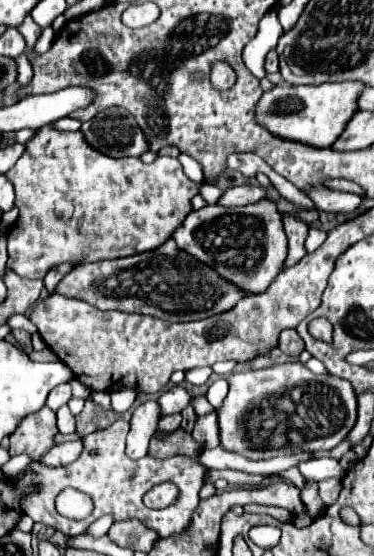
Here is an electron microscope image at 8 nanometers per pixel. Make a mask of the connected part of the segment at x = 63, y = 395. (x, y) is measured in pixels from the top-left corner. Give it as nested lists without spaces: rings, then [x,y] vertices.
[[[63,383],[63,385],[57,385],[49,397],[47,397],[47,407],[57,411],[61,405],[65,405],[67,401],[71,399],[71,385],[69,383]]]

